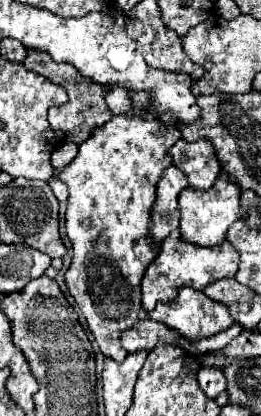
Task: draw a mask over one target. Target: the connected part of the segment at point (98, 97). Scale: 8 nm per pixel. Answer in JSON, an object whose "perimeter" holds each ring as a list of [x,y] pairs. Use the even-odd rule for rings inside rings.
{"perimeter":[[[29,49],[27,59],[23,61],[23,65],[27,69],[31,69],[31,71],[43,75],[43,77],[47,77],[47,79],[53,79],[53,83],[61,85],[67,91],[67,95],[69,95],[69,101],[65,105],[59,105],[59,107],[51,107],[49,109],[51,129],[57,131],[57,139],[59,141],[71,141],[71,143],[81,145],[91,135],[91,131],[95,127],[107,123],[113,117],[111,111],[105,105],[107,87],[95,83],[93,79],[85,79],[73,65],[69,65],[69,63],[55,63],[43,51],[31,51],[31,49]]]}

